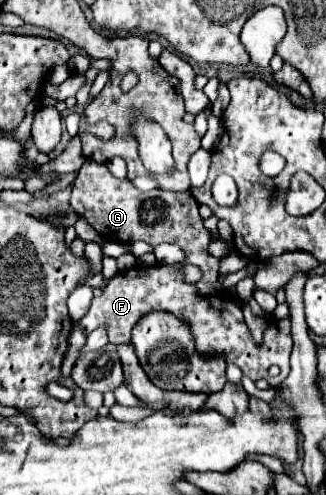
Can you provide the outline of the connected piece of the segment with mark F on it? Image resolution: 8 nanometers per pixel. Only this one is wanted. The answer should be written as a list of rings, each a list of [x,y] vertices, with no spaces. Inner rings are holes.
[[[177,261],[169,265],[155,265],[151,269],[133,267],[117,273],[113,279],[109,279],[107,287],[103,289],[103,295],[91,301],[87,315],[81,321],[77,321],[77,325],[81,327],[83,333],[91,333],[97,327],[107,327],[107,337],[111,343],[129,343],[131,329],[143,315],[151,311],[167,311],[173,313],[177,319],[187,321],[195,341],[195,349],[205,359],[221,355],[225,363],[235,363],[249,379],[257,381],[265,377],[271,385],[279,385],[289,375],[289,355],[293,349],[290,317],[281,320],[270,319],[270,340],[265,336],[261,345],[255,345],[243,321],[241,301],[237,297],[225,295],[227,291],[215,295],[201,295],[195,283],[185,281],[183,277],[185,265],[187,265],[185,261]],[[271,365],[277,365],[281,369],[281,373],[273,379],[267,375],[267,369]]]

